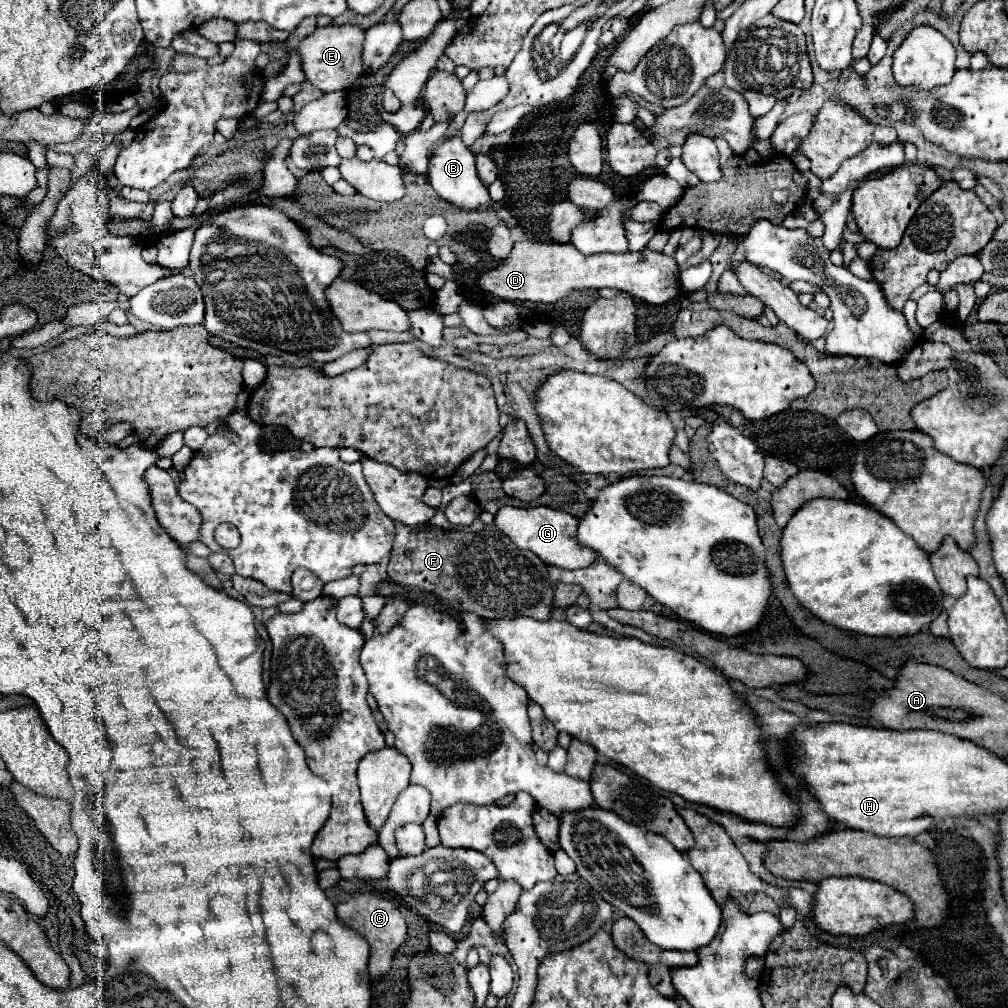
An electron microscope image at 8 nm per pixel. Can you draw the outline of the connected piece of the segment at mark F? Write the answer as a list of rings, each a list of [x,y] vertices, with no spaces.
[[[396,523],[394,549],[390,553],[388,577],[406,587],[420,587],[444,601],[448,607],[478,613],[484,619],[534,617],[548,621],[552,611],[552,583],[544,561],[524,551],[494,525],[478,533],[444,531],[440,527],[406,527]]]

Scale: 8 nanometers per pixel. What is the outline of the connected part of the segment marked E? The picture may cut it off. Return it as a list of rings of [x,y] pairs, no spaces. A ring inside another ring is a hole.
[[[356,25],[316,27],[316,31],[302,39],[302,43],[296,47],[306,81],[324,93],[348,89],[362,75],[362,41],[364,29]]]

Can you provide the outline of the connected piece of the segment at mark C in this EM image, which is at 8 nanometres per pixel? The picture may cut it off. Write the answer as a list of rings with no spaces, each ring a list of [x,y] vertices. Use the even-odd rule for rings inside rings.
[[[358,893],[352,899],[348,899],[346,903],[340,903],[336,907],[338,917],[350,925],[352,929],[356,929],[358,933],[362,933],[368,943],[370,943],[370,977],[382,977],[390,971],[392,965],[392,957],[396,953],[396,949],[404,943],[406,939],[406,921],[400,913],[400,905],[394,897],[390,895],[382,895],[382,893]]]

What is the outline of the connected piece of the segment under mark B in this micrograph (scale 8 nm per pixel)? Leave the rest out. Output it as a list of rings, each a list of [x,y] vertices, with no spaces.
[[[458,135],[444,139],[444,141],[432,151],[430,167],[428,167],[428,173],[426,173],[426,175],[428,175],[430,185],[436,189],[436,193],[438,193],[442,199],[446,199],[446,201],[450,201],[450,203],[454,203],[454,205],[458,205],[458,207],[462,207],[462,209],[486,207],[486,209],[494,211],[502,221],[506,221],[508,227],[512,227],[512,229],[518,227],[518,221],[514,219],[514,215],[512,215],[506,207],[498,209],[498,203],[494,203],[494,201],[490,199],[488,189],[482,185],[482,181],[480,181],[480,177],[478,177],[478,173],[476,173],[474,153],[462,143],[462,139],[460,139]]]

